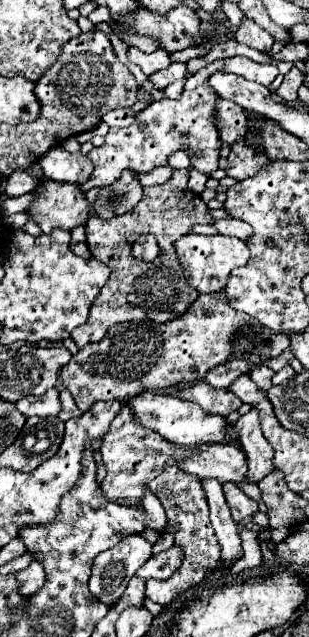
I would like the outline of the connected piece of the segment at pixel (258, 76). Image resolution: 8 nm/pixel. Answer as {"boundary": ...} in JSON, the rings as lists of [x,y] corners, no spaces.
{"boundary":[[[231,57],[225,61],[213,61],[211,65],[207,65],[205,69],[197,71],[195,75],[187,79],[185,89],[179,99],[163,97],[159,101],[153,101],[147,109],[137,113],[135,123],[131,127],[123,127],[123,129],[111,127],[105,137],[105,143],[101,147],[93,147],[93,151],[89,153],[93,161],[93,173],[91,173],[91,179],[79,187],[83,191],[89,191],[91,187],[97,187],[97,185],[105,187],[111,181],[115,181],[123,169],[149,173],[151,169],[167,165],[167,157],[177,149],[191,149],[193,155],[197,153],[199,157],[191,157],[191,165],[201,173],[211,173],[213,169],[217,169],[217,159],[219,159],[219,149],[221,149],[219,133],[213,123],[217,97],[207,85],[207,75],[215,73],[217,69],[235,71],[243,75],[245,79],[257,81],[261,85],[271,85],[273,79],[279,75],[279,71],[273,69],[271,65],[253,63],[247,57]]]}

